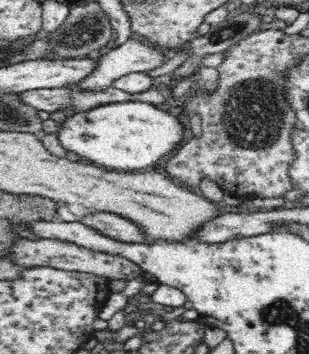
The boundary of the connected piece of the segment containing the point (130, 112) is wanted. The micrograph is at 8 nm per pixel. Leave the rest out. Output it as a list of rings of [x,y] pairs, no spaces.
[[[114,102],[97,106],[87,112],[76,112],[71,118],[63,122],[63,126],[58,128],[59,143],[63,145],[65,151],[74,152],[82,160],[101,164],[101,168],[117,168],[117,171],[137,172],[139,168],[153,166],[155,162],[163,160],[167,154],[171,154],[177,146],[183,142],[185,137],[186,124],[183,124],[178,117],[167,112],[166,107],[157,107],[146,102]]]

